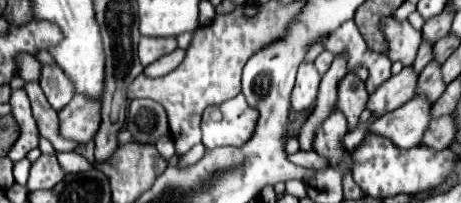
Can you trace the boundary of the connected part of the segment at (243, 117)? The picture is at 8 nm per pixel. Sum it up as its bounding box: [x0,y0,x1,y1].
[201,94,259,150]

